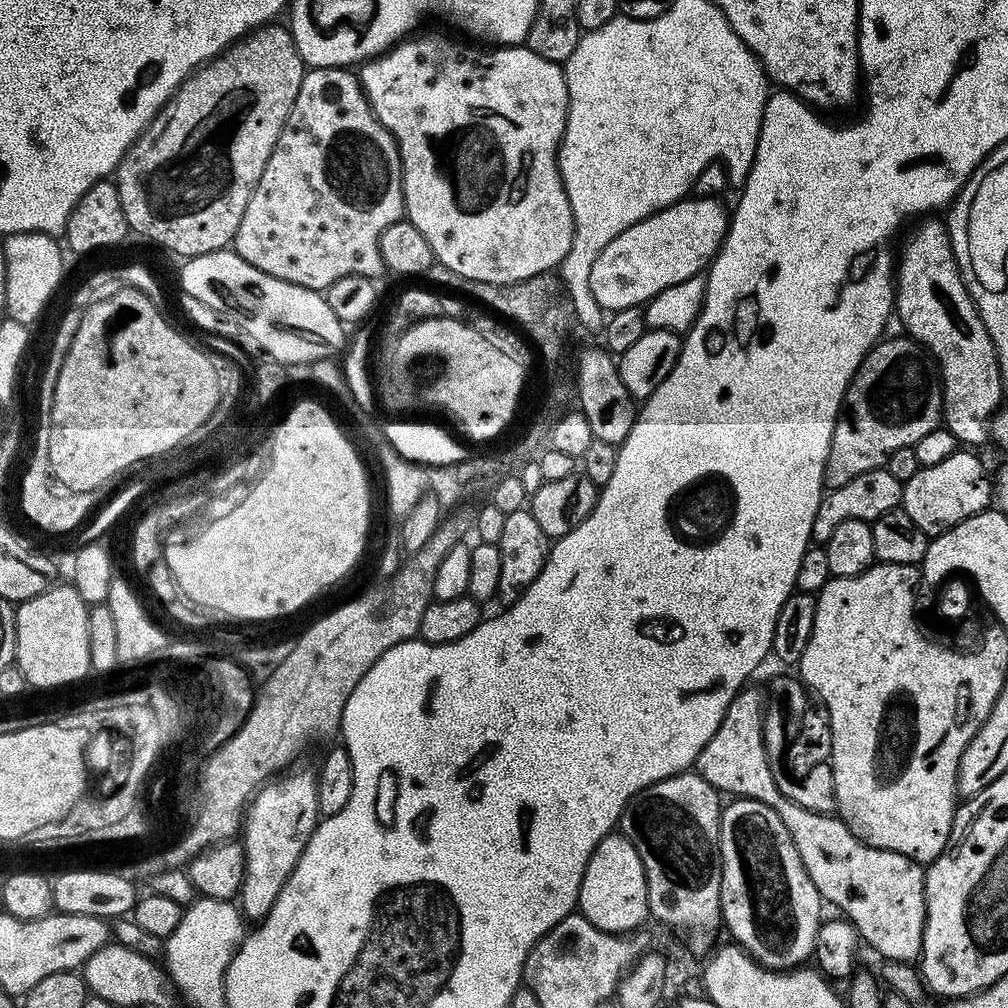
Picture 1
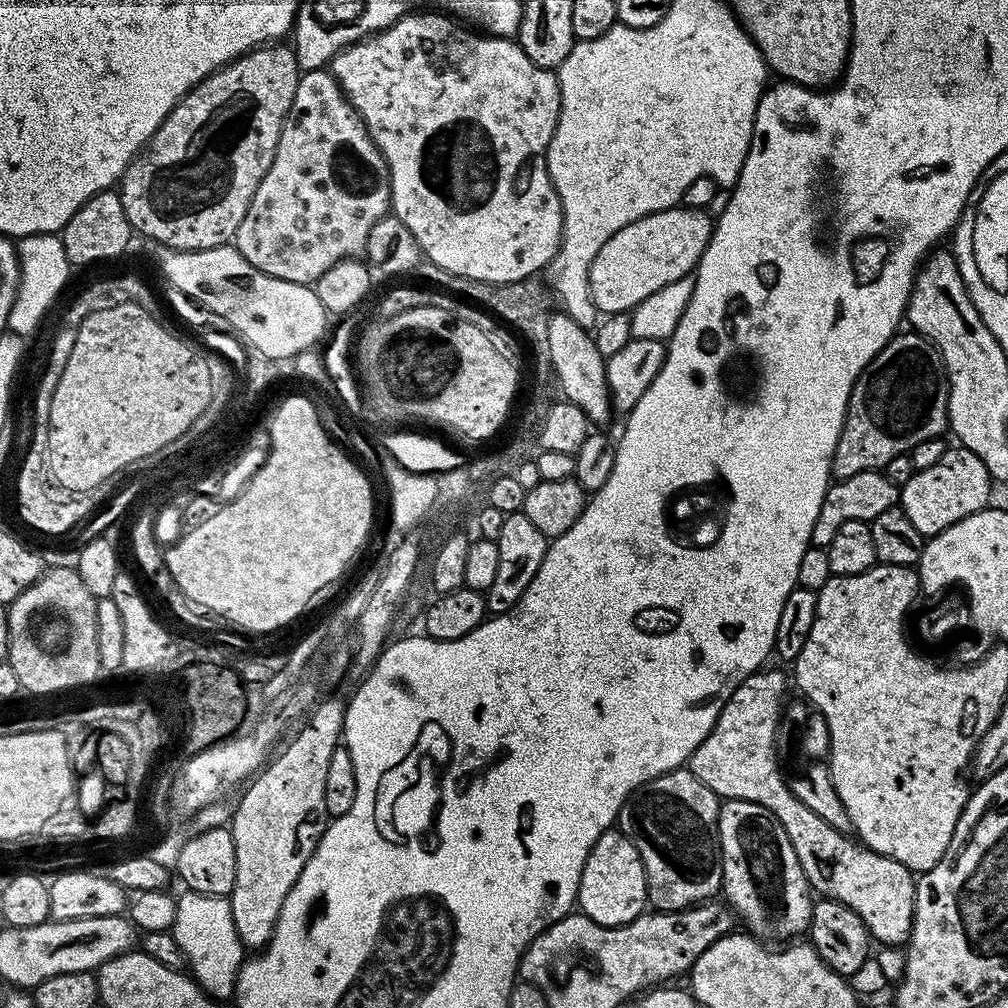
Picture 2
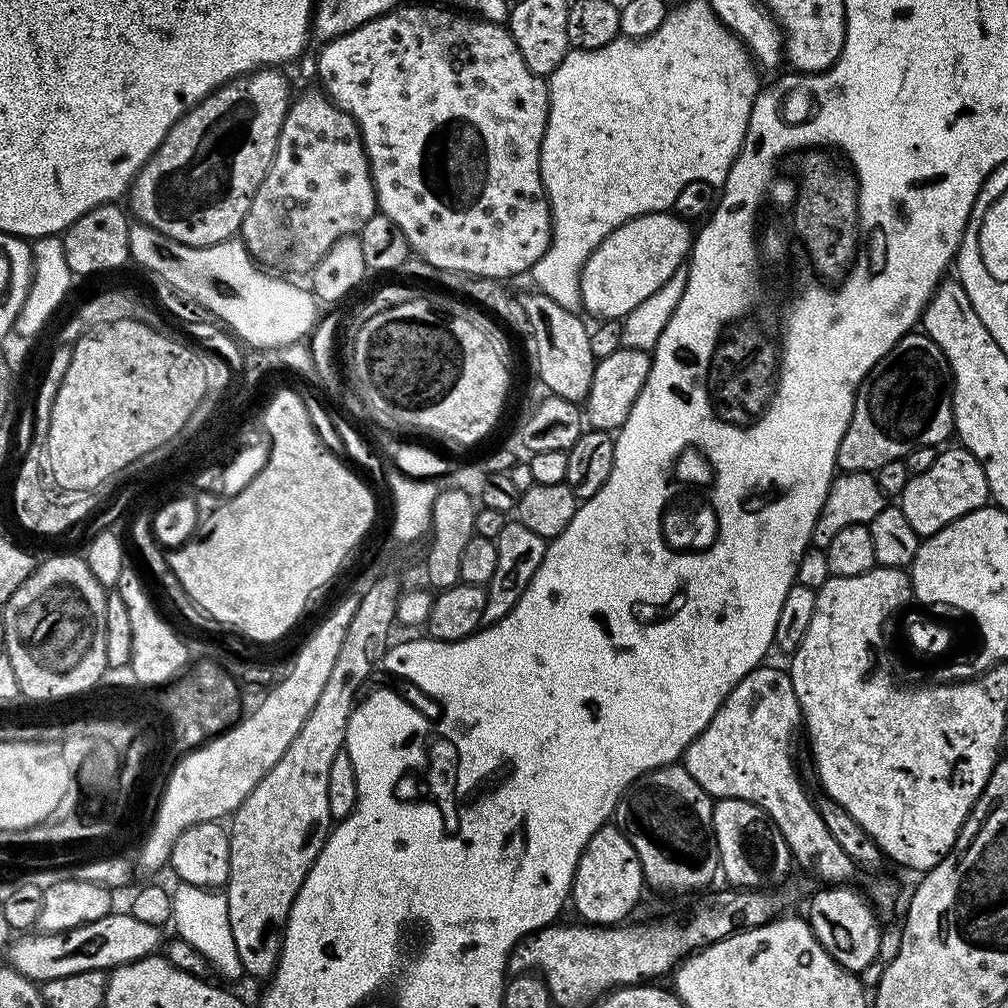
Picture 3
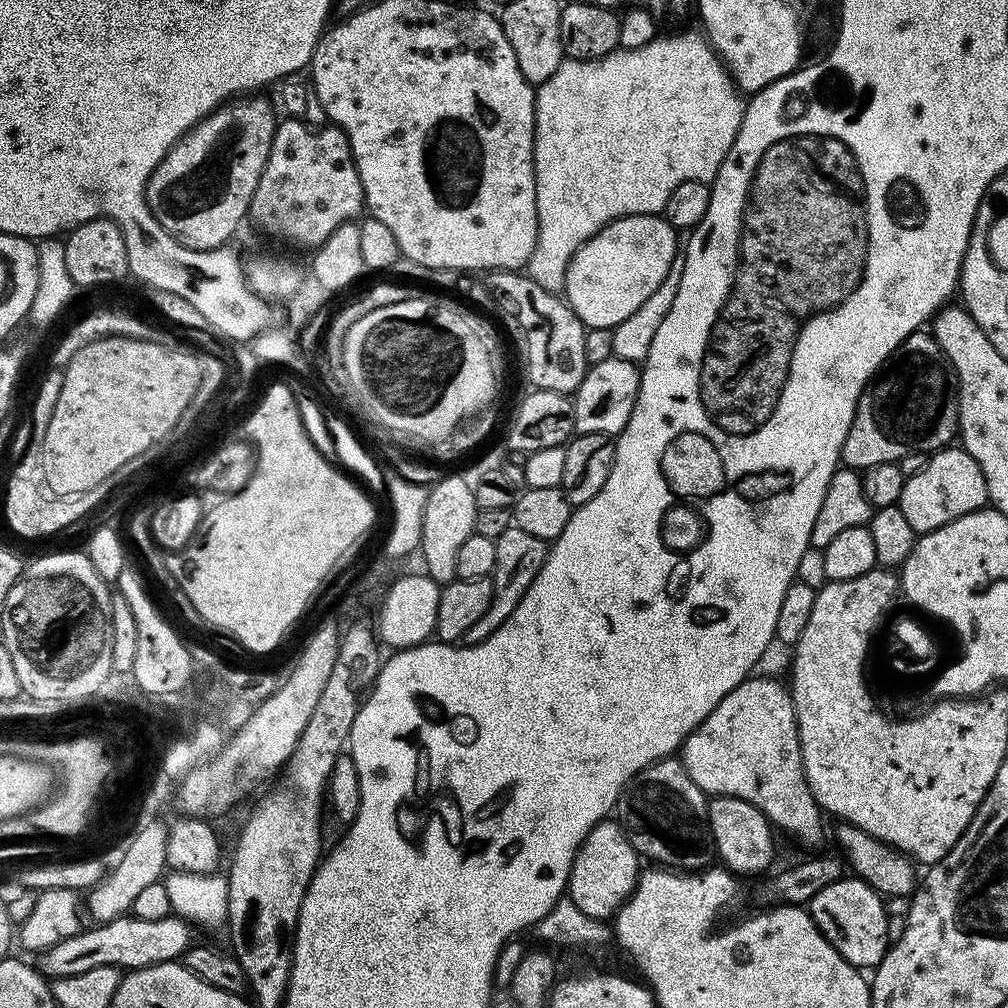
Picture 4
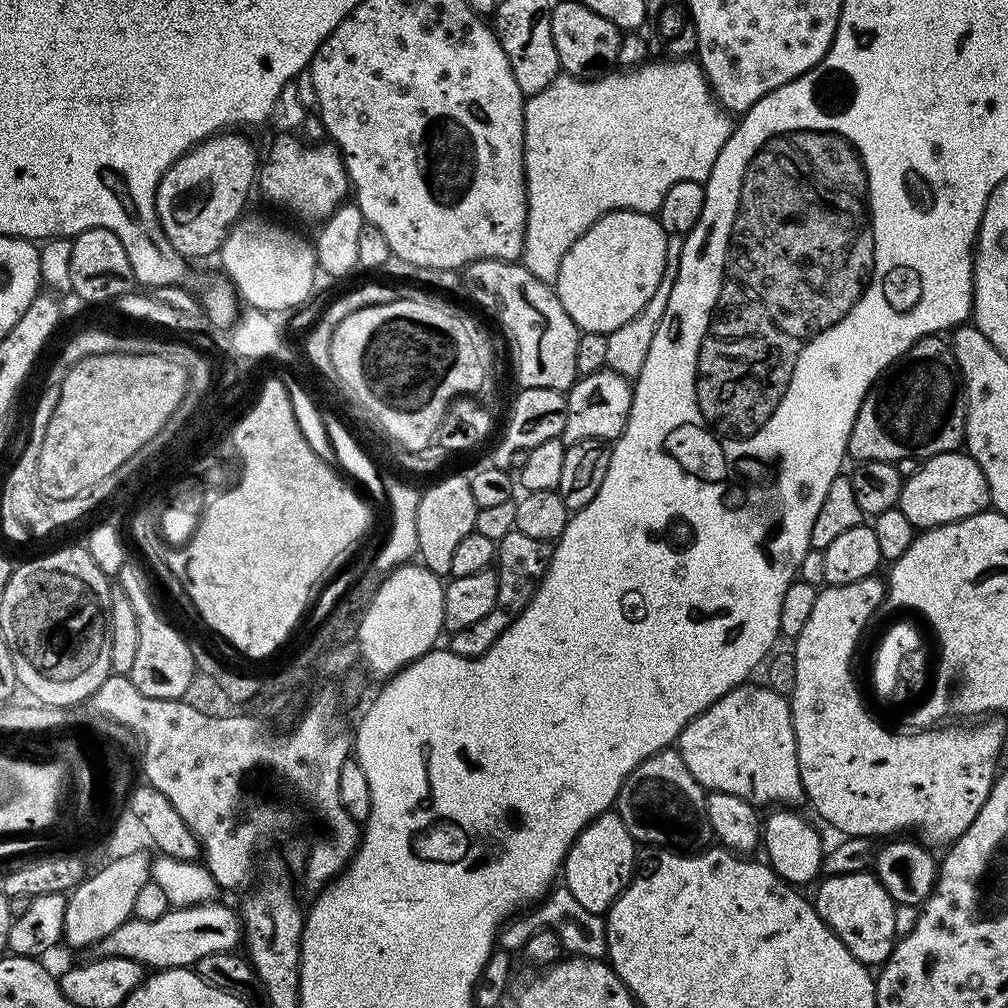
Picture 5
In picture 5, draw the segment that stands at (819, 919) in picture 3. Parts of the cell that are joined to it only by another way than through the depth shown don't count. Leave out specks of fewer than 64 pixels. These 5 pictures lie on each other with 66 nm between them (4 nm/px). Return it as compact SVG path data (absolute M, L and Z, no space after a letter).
M871 871L829 876L819 881L820 889L814 895L816 913L830 926L830 930L866 966L883 965L898 937L895 934L897 904L886 894L886 886Z

